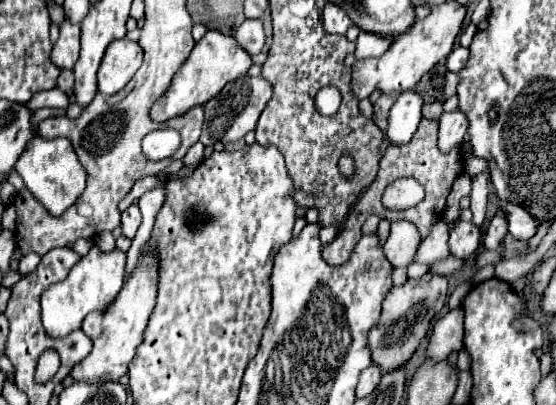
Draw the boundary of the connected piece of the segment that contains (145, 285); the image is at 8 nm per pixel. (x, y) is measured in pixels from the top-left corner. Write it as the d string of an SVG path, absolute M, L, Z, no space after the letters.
M152 248L144 256L140 254L134 272L126 278L120 294L110 304L110 308L102 312L92 312L90 316L86 316L82 330L86 336L90 336L90 340L94 342L94 348L82 362L78 362L72 368L70 376L76 382L98 384L106 380L118 380L120 376L128 374L128 364L134 358L138 344L142 342L144 328L154 310L156 292L158 292L158 250Z

